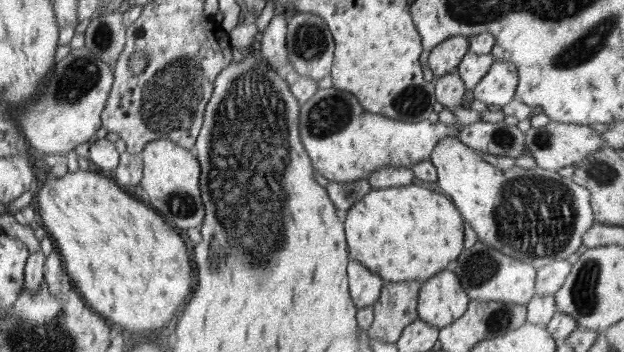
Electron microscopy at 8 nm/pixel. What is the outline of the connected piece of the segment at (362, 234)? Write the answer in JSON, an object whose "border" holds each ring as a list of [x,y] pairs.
{"border":[[[411,183],[407,186],[372,189],[347,210],[344,230],[348,256],[387,282],[425,282],[441,270],[450,268],[447,265],[453,263],[464,250],[463,223],[464,219],[457,207],[444,194],[428,188]]]}

